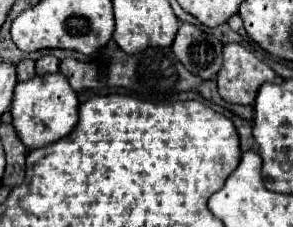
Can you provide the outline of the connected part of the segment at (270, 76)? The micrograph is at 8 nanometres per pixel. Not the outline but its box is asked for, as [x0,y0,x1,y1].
[218,44,276,104]

